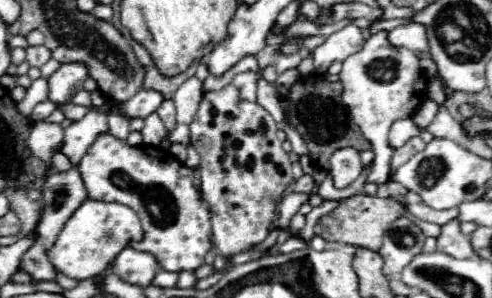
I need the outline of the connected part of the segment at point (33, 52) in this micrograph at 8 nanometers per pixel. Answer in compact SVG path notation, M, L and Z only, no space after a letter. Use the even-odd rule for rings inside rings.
M28 47L26 55L28 55L26 59L32 67L42 67L50 59L50 53L46 47Z

